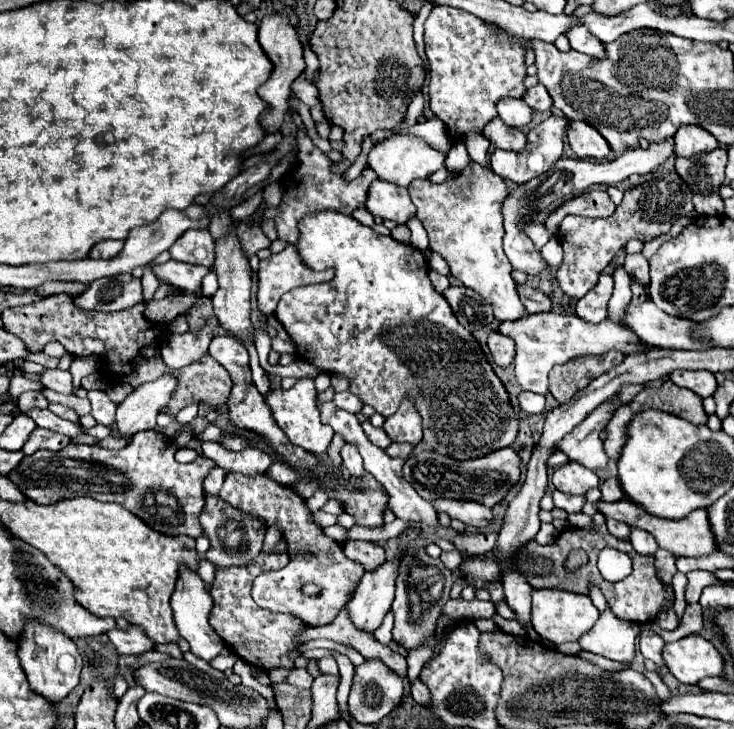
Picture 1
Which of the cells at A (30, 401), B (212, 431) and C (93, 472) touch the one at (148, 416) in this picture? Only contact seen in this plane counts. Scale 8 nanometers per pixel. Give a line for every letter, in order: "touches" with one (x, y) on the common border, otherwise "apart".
A: apart
B: apart
C: touches (140, 431)

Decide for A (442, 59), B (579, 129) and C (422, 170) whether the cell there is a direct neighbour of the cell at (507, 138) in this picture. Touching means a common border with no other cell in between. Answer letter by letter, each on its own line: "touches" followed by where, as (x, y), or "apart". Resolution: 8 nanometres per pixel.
A: touches (488, 123)
B: apart
C: apart

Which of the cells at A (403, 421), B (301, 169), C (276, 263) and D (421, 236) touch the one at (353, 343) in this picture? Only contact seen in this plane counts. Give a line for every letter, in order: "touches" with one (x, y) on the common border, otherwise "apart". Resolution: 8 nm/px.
A: touches (417, 413)
B: touches (313, 214)
C: touches (309, 284)
D: touches (416, 247)

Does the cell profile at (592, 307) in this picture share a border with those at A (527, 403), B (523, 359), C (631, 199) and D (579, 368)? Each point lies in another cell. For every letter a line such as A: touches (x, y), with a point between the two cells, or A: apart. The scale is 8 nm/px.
A: apart
B: touches (588, 321)
C: touches (590, 289)
D: apart

